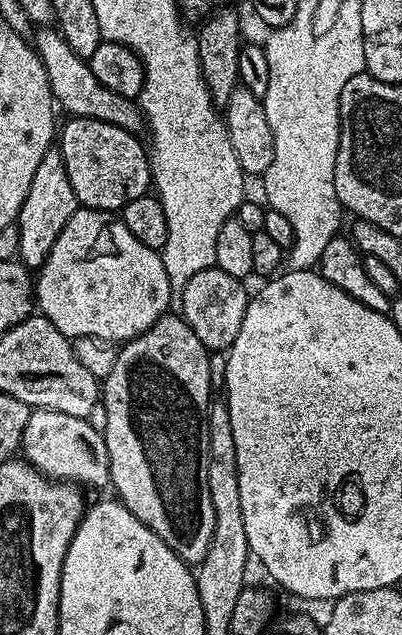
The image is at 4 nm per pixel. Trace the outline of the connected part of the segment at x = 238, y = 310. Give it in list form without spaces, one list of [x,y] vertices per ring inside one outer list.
[[[214,265],[203,269],[203,273],[195,273],[195,277],[191,277],[191,281],[187,281],[187,285],[179,292],[180,314],[210,353],[228,352],[235,337],[239,337],[239,328],[243,325],[251,298],[250,292],[245,292],[245,286],[242,280],[231,277],[231,273],[223,273],[223,269]]]

